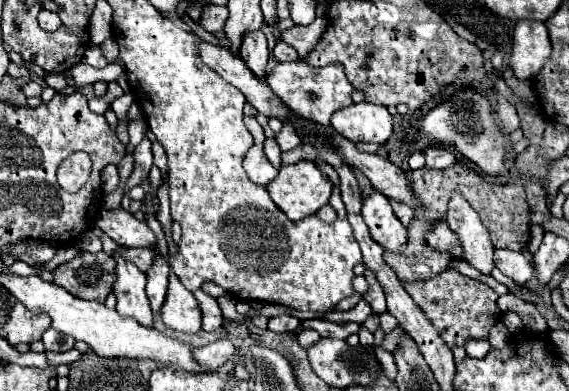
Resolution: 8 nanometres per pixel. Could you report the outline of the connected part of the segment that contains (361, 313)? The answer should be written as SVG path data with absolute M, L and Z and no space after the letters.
M361 300L361 302L359 302L355 308L351 308L349 312L329 312L329 314L325 316L325 320L337 322L337 324L343 324L343 322L357 322L357 324L361 324L361 322L365 322L371 314L373 314L371 306L369 306L365 300Z

